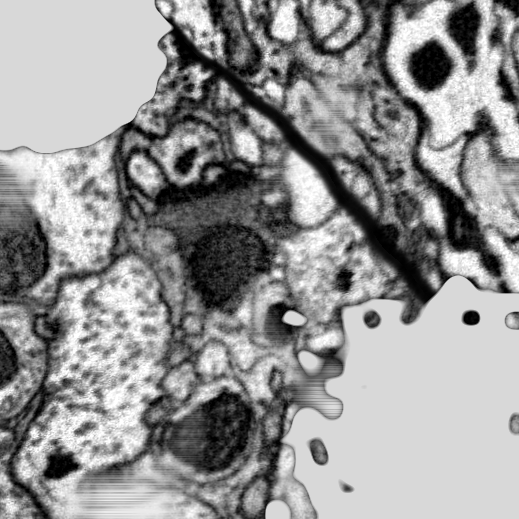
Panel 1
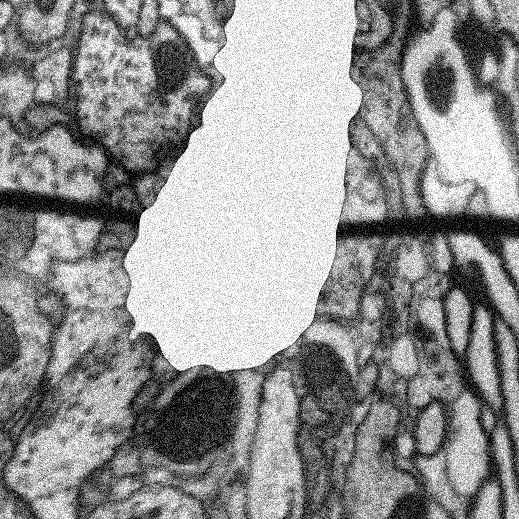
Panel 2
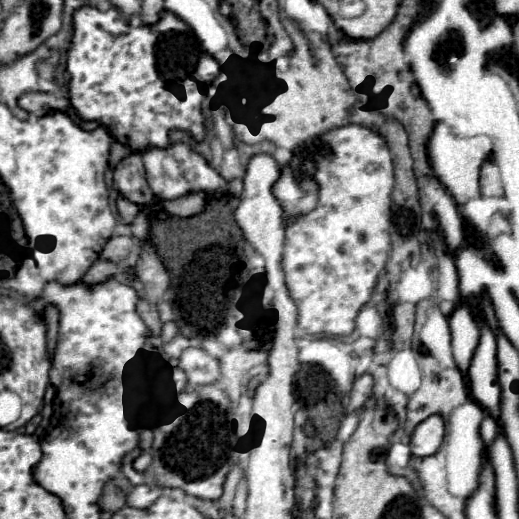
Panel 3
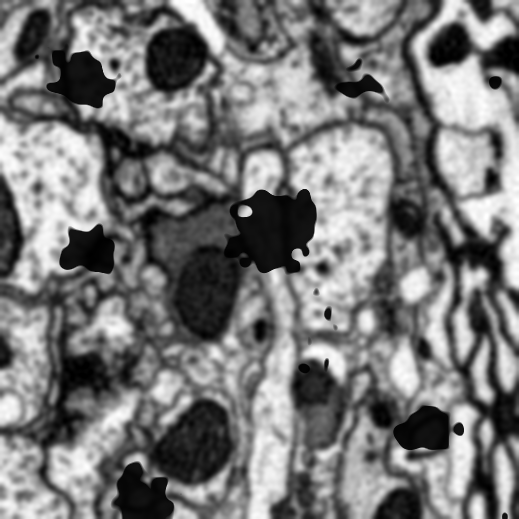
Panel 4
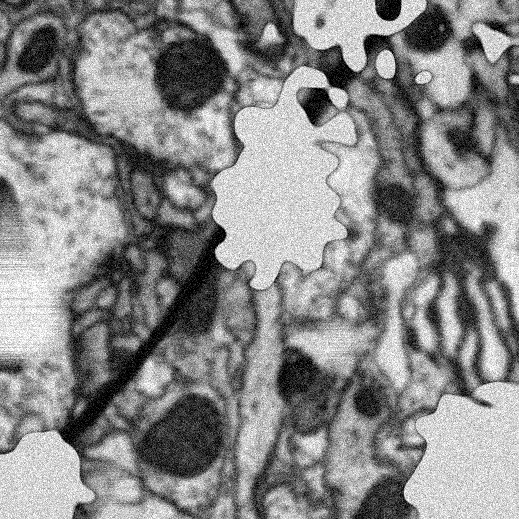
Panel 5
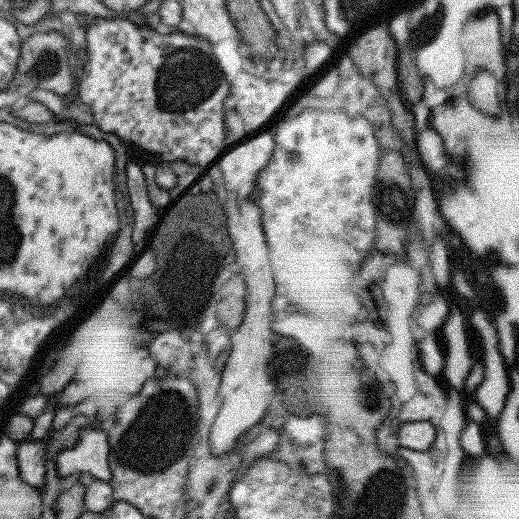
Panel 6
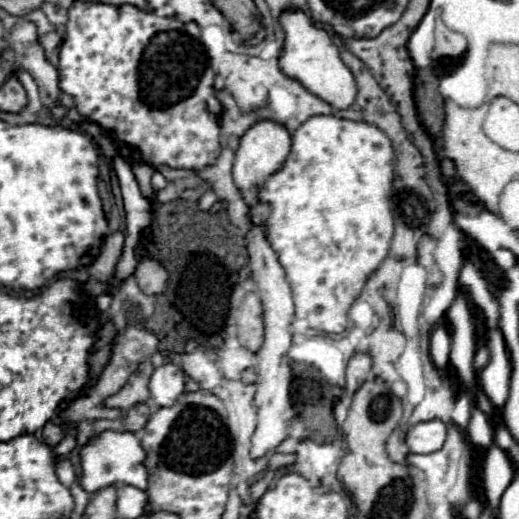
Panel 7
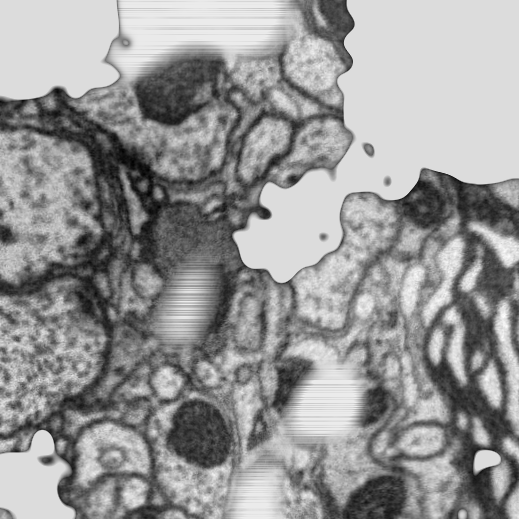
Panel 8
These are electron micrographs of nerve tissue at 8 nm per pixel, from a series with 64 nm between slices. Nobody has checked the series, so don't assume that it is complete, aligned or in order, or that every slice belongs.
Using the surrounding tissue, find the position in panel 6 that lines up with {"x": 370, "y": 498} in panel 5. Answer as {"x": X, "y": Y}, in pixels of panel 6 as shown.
{"x": 371, "y": 490}

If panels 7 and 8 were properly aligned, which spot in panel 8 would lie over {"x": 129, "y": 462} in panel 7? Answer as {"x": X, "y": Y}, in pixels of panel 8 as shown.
{"x": 135, "y": 453}

